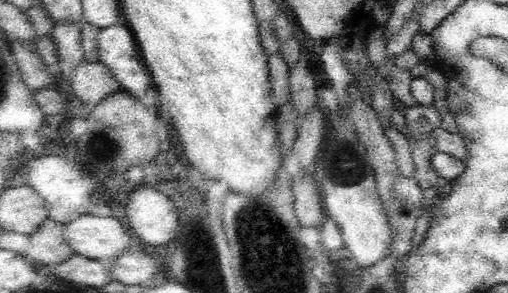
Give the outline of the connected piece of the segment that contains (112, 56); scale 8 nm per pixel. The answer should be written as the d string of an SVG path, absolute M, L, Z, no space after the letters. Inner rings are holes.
M125 22L103 28L97 36L97 46L99 62L107 64L113 70L123 90L137 100L145 100L153 82L149 66L135 42L131 28Z

